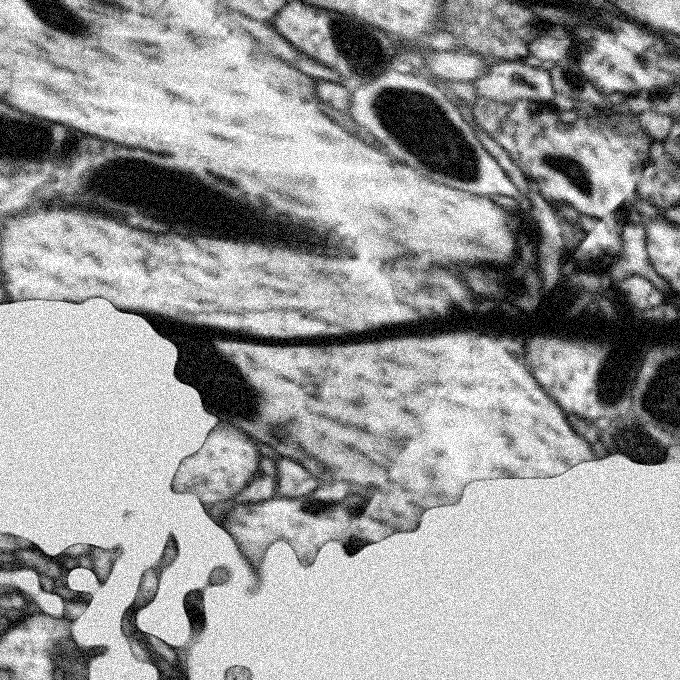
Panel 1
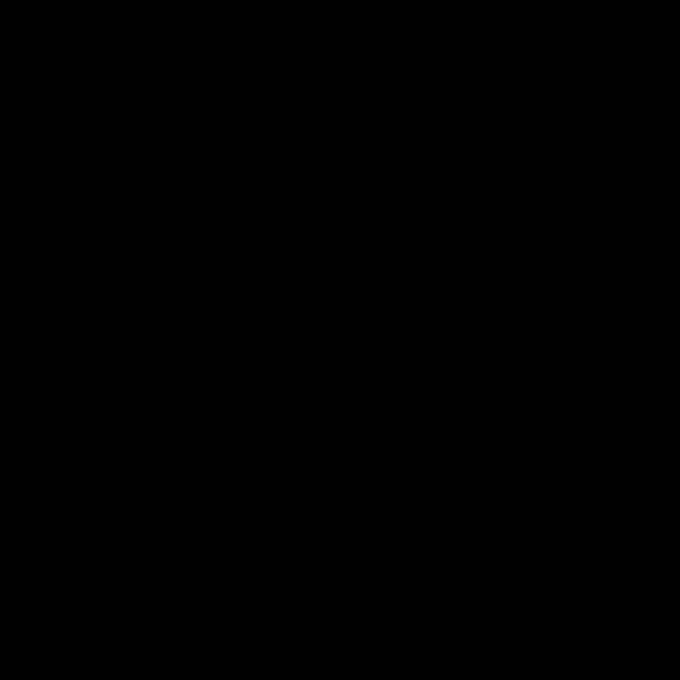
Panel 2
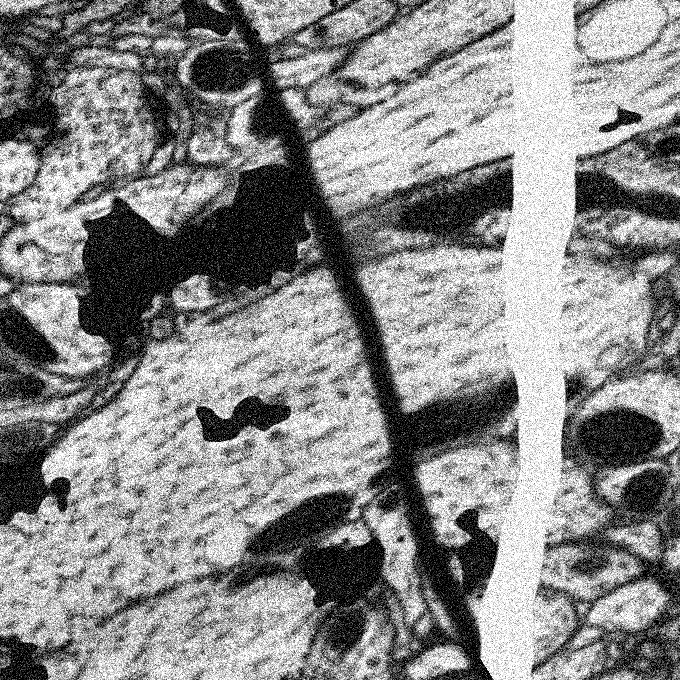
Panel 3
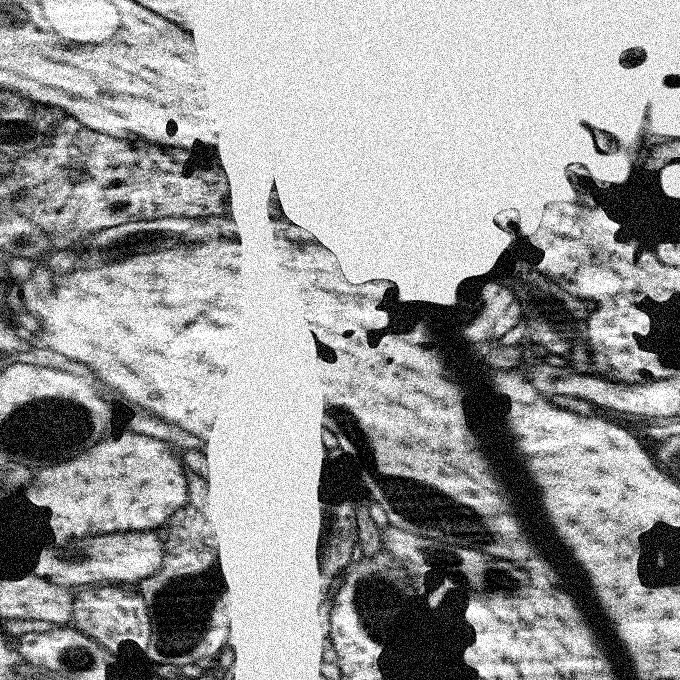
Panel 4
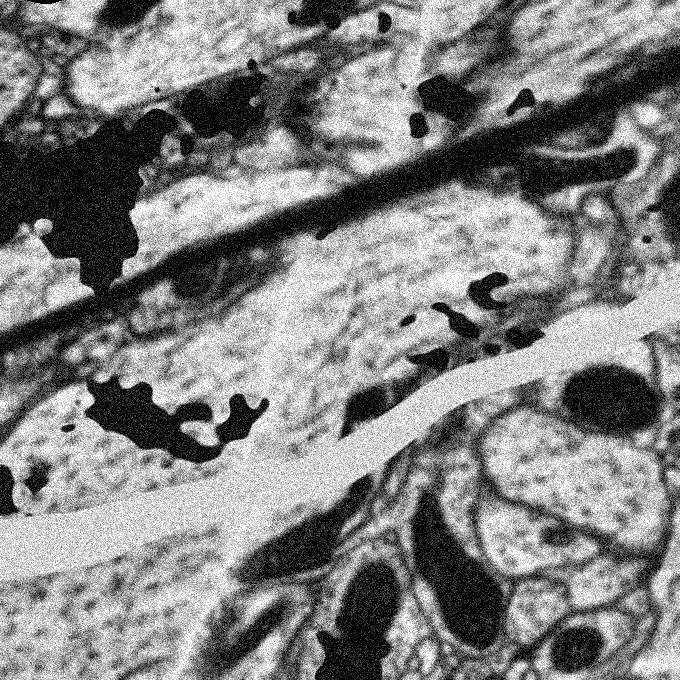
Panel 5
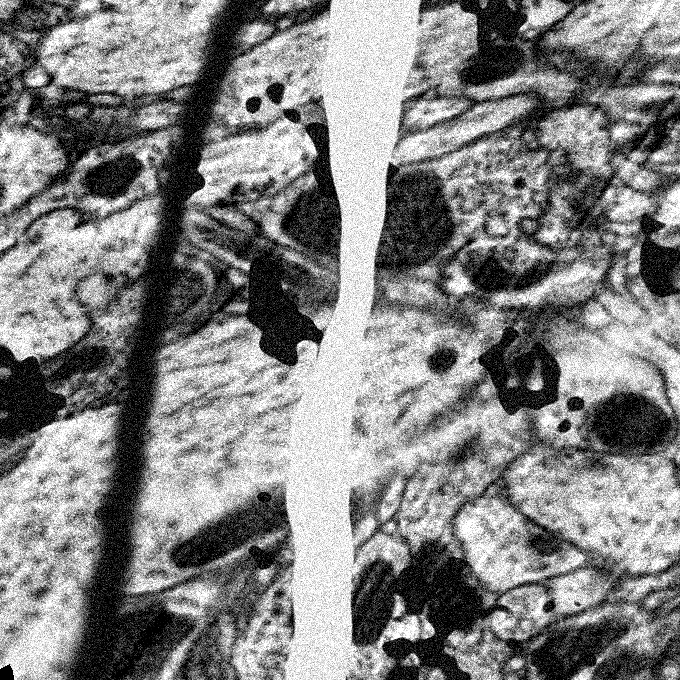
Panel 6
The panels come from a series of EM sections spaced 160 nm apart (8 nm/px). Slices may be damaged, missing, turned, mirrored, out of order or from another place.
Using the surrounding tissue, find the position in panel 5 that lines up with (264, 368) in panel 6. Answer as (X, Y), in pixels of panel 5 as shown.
(305, 321)

